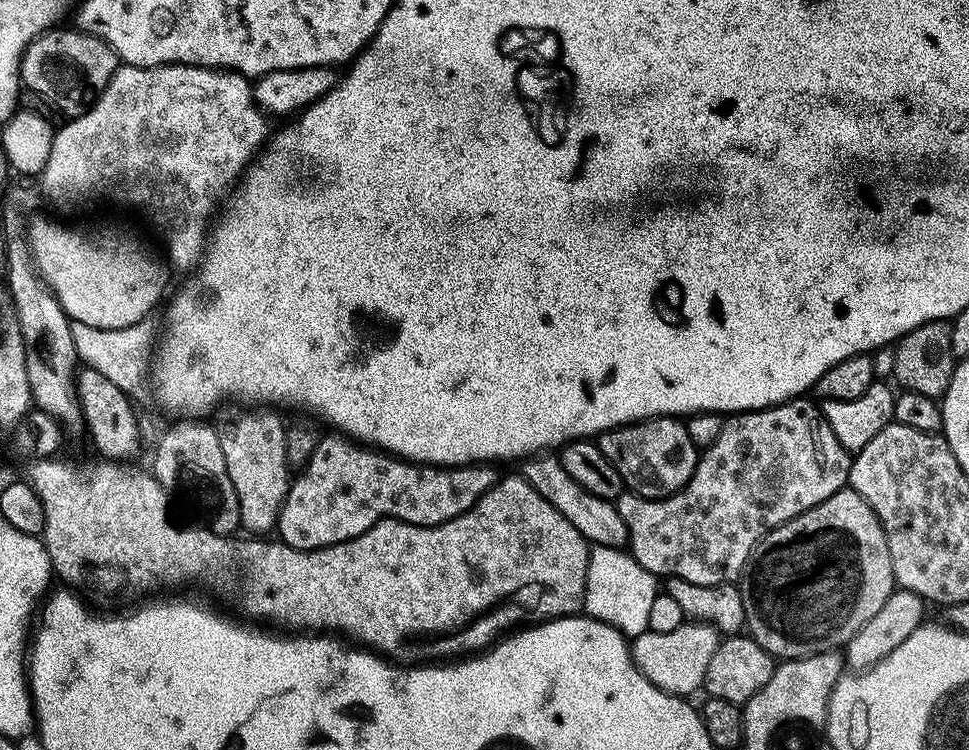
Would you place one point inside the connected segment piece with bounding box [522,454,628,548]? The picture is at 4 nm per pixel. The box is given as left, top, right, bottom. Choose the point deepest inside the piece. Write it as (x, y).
(598, 521)

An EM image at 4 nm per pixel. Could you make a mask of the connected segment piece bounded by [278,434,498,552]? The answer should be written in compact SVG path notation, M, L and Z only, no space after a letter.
M343 434L325 435L313 456L289 483L280 511L279 539L291 548L314 550L358 538L379 520L404 520L438 526L458 518L495 486L498 472L491 463L463 468L413 464L375 447L353 442Z

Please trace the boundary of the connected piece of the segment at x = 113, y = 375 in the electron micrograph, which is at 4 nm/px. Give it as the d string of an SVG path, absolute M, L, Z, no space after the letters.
M70 320L69 328L79 361L85 367L92 368L112 380L125 395L138 402L146 394L144 378L154 336L149 324L150 322L145 320L126 328L106 330Z

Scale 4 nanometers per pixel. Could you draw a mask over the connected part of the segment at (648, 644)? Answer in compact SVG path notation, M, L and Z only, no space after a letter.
M685 622L678 630L669 630L667 634L651 630L635 637L631 641L630 651L636 668L654 686L671 696L691 697L691 692L700 692L706 678L706 666L710 666L710 658L714 658L714 650L718 650L722 636L710 624L703 622Z

